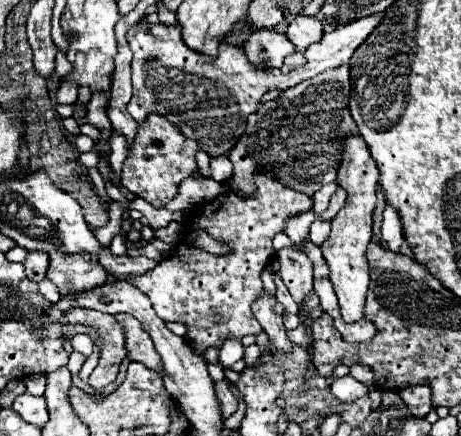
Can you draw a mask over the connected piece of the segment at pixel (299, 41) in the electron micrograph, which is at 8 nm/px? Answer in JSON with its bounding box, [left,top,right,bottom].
[286,16,322,52]

